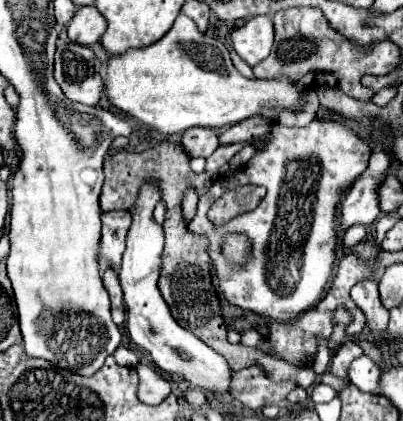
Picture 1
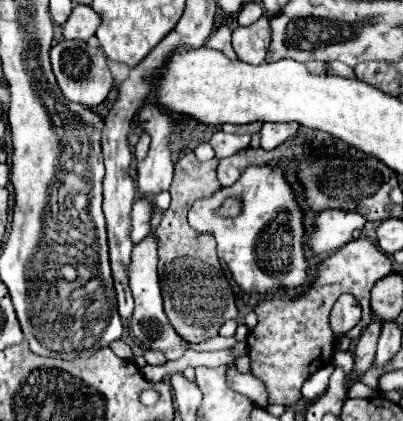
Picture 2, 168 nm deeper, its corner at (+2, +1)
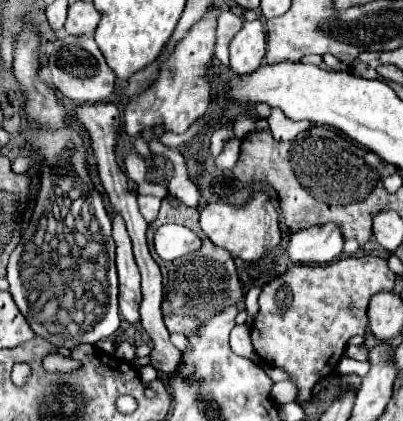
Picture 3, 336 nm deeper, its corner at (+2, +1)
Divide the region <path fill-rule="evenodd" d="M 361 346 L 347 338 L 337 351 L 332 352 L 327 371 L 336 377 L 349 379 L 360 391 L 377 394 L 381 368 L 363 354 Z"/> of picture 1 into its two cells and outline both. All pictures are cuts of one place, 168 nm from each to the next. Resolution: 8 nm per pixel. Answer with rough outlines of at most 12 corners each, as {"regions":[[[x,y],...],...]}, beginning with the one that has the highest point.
{"regions":[[[351,338],[332,352],[327,371],[349,379],[349,366],[363,357],[363,349]],[[363,354],[348,377],[360,391],[377,394],[381,368]]]}

